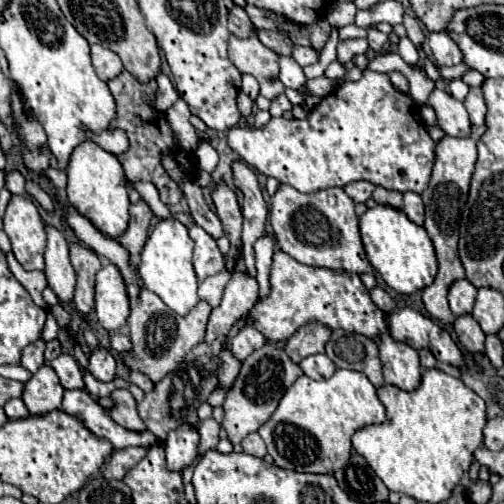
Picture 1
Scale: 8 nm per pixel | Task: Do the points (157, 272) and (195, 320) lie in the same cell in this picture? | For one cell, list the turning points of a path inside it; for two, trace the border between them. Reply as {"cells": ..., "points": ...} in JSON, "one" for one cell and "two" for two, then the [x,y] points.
{"cells":"two","points":[[140,257],[139,274],[141,282],[146,286],[146,289],[158,295],[172,311],[175,311],[178,315],[186,316],[201,300]]}

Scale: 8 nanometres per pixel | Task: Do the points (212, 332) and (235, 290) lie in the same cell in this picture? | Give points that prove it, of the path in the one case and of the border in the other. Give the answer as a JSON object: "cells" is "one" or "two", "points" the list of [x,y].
{"cells":"one","points":[[232,312]]}

